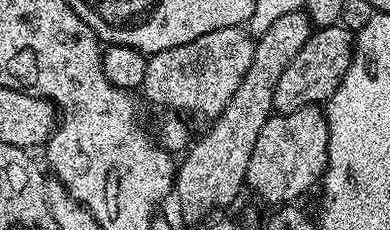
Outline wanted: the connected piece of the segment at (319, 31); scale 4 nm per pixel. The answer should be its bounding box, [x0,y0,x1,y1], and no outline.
[273,23,354,114]

